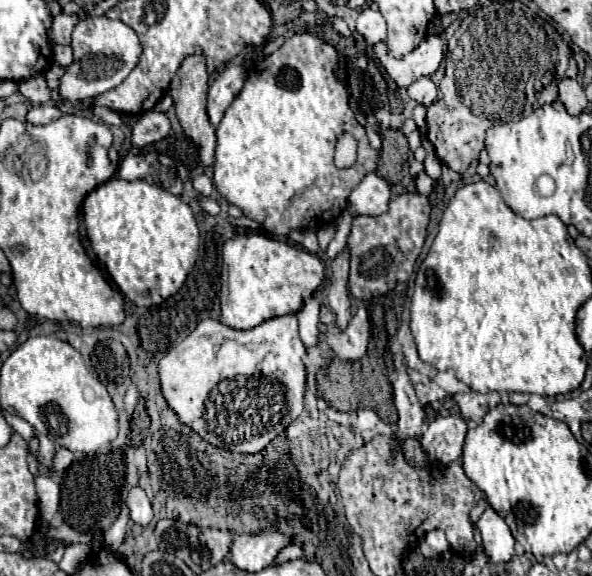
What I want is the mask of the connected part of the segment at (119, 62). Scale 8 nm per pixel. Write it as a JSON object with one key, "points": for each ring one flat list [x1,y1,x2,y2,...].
{"points":[[103,17,81,19,73,31,73,63,59,77,59,95,65,101,85,101,117,87,137,65,141,45,131,27]]}

